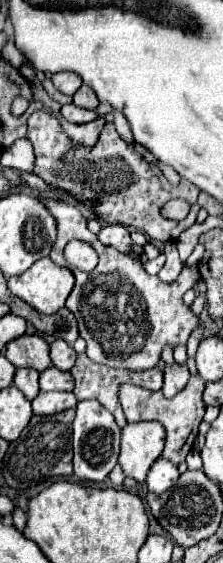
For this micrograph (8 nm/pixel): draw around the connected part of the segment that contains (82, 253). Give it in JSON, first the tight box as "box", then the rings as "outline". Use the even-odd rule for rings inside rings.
{"box":[64,240,97,272],"outline":[[[81,240],[70,241],[64,249],[64,257],[70,265],[77,266],[85,272],[91,272],[97,266],[95,250]]]}

